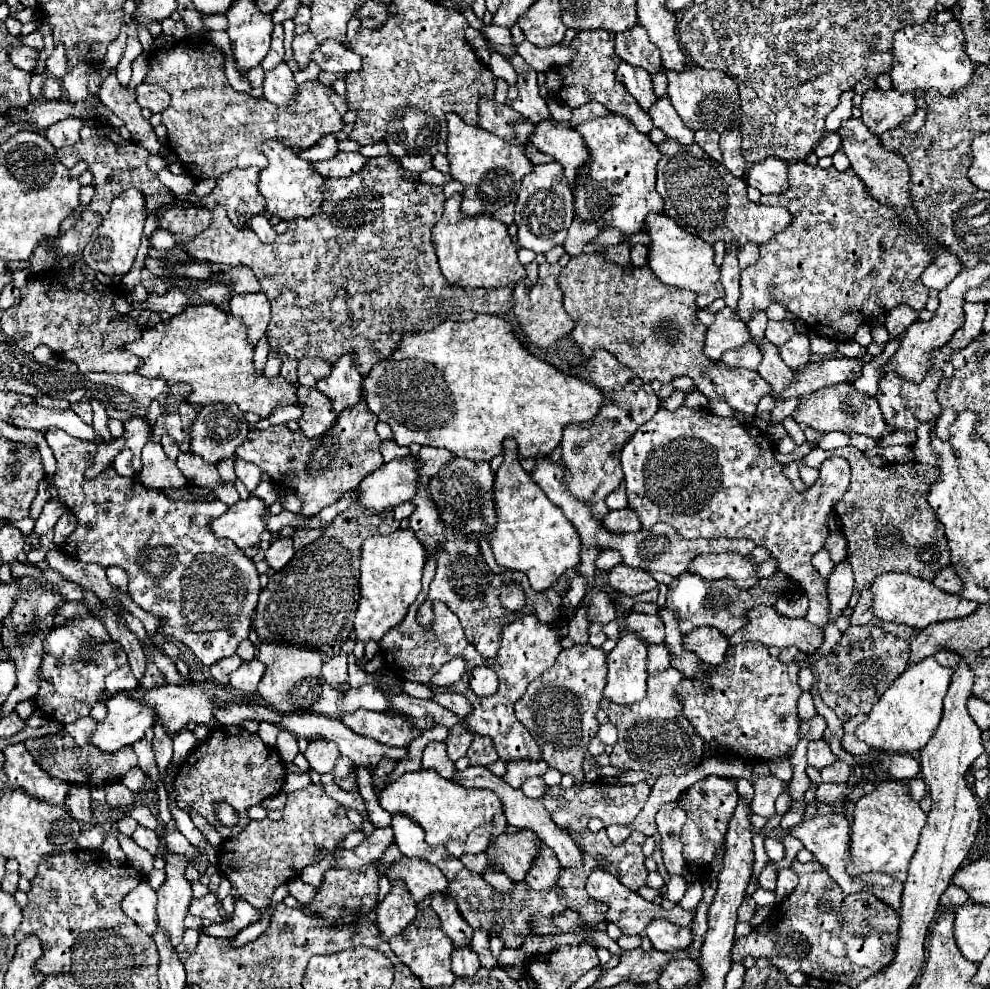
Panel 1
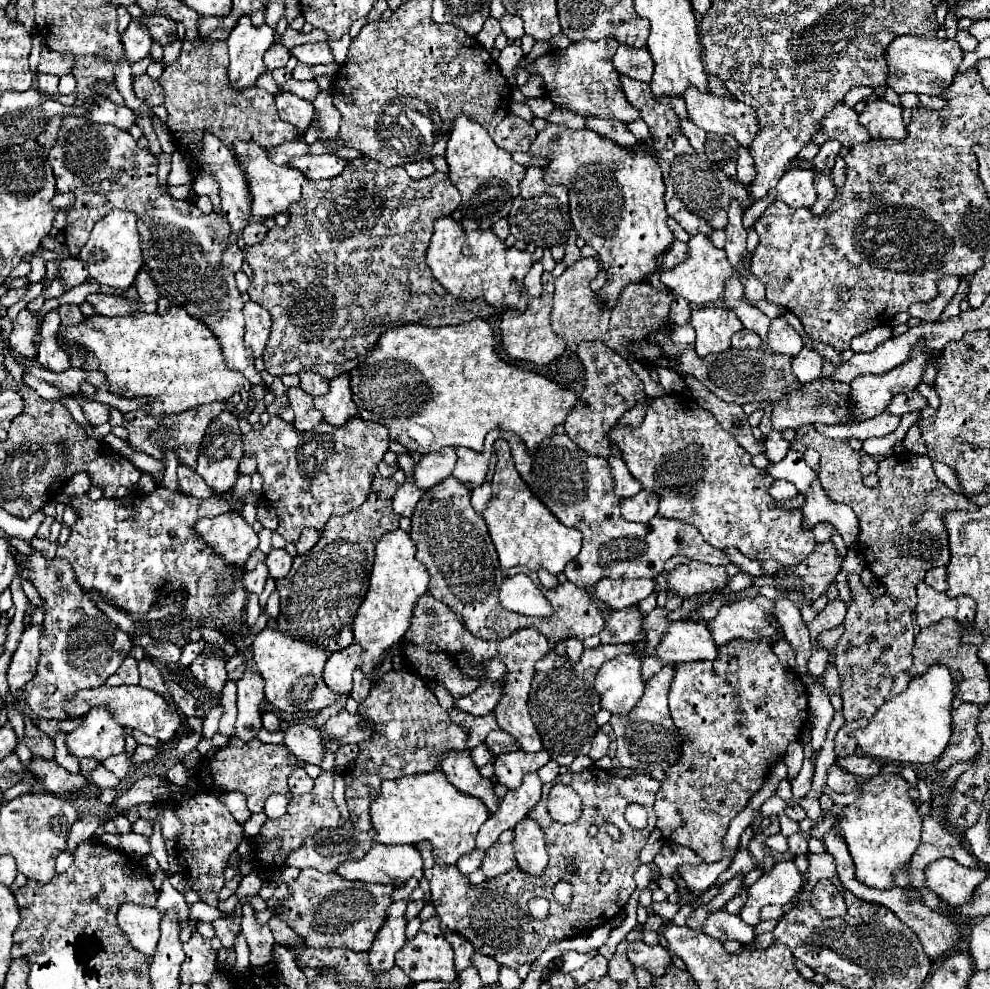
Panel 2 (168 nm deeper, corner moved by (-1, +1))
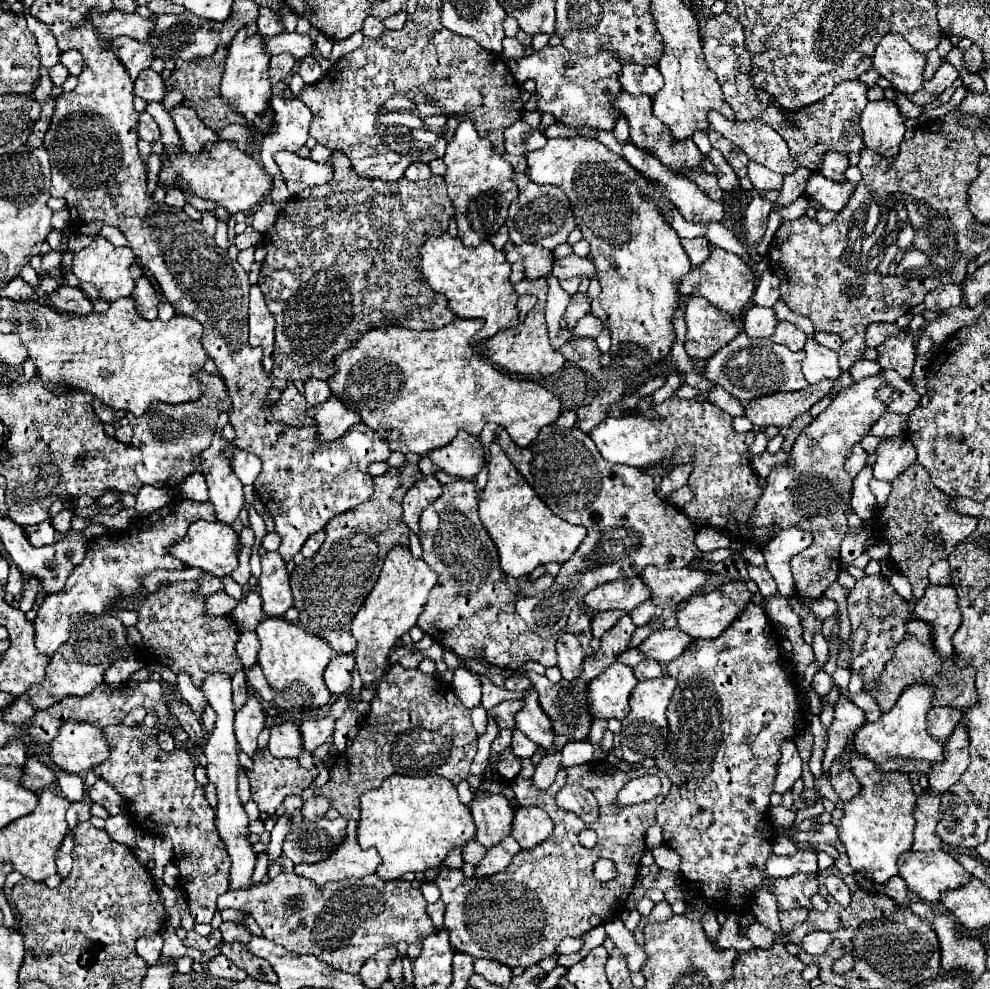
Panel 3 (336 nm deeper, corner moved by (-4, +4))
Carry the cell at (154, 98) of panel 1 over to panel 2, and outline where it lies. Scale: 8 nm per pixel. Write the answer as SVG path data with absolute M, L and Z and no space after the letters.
M138 75L134 77L134 93L138 99L148 103L150 107L162 105L164 103L164 91L158 81L150 79L148 75Z

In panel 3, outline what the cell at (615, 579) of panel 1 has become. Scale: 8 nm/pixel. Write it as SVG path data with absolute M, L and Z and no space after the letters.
M623 578L615 582L607 582L595 590L591 590L583 602L587 608L603 612L603 610L627 610L631 612L637 604L649 598L651 590L639 578Z

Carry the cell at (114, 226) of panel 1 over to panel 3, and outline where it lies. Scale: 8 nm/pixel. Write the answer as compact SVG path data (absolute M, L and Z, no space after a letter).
M97 236L87 248L75 252L73 256L73 266L71 272L81 280L81 282L93 282L101 290L101 298L107 302L113 302L123 296L131 296L133 292L133 280L129 276L131 264L137 260L133 250L129 246L113 246L107 238Z

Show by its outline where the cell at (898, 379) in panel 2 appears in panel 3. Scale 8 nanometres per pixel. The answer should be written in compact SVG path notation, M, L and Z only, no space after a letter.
M877 374L839 392L831 400L831 406L799 434L791 448L791 464L775 468L769 474L767 486L755 506L755 522L759 522L759 526L771 526L771 522L775 522L781 530L797 526L813 534L811 546L793 556L791 562L793 580L805 596L821 598L841 572L839 544L847 532L845 510L849 508L853 488L851 476L841 470L843 456L847 456L847 450L851 450L851 446L857 444L887 412L887 406L877 398L877 390L883 386L885 378Z

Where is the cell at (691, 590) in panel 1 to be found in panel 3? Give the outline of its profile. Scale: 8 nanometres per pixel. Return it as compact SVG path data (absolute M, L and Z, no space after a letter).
M635 646L635 648L627 648L627 650L623 652L623 656L619 656L619 662L629 664L629 666L637 666L637 664L639 664L643 658L645 658L643 650Z

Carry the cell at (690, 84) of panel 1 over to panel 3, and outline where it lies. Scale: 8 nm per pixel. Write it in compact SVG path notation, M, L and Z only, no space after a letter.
M711 110L709 116L707 116L707 122L709 122L709 128L723 134L725 138L729 138L735 146L743 148L743 152L749 156L749 160L753 162L759 162L763 164L765 168L773 170L773 172L779 172L779 174L789 174L793 172L799 164L791 158L789 154L789 148L787 148L787 142L771 128L771 126L765 126L763 120L755 118L755 120L749 120L749 122L739 122L739 120L727 120L723 114L719 114L717 110Z

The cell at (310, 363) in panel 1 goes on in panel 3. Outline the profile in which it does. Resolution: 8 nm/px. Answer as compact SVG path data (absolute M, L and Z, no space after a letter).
M309 378L305 382L305 398L307 398L307 404L309 406L315 406L315 404L321 404L325 402L327 398L331 396L331 388L325 380L315 380L315 378Z

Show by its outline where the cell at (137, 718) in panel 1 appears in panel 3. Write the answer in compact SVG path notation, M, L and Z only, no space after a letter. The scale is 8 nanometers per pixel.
M67 720L51 742L51 760L61 770L77 776L93 770L109 758L109 752L111 746L103 736L103 728L79 720Z

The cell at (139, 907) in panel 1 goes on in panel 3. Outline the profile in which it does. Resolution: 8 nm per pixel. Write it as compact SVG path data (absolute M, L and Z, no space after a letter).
M147 934L147 936L141 936L137 940L137 954L147 962L147 964L155 964L159 954L161 954L161 948L163 948L163 938L161 934Z

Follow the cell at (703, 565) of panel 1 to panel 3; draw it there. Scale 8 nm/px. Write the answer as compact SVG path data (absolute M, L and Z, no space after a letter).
M647 566L647 570L643 570L641 574L641 580L651 588L653 604L661 608L679 606L681 602L691 598L693 592L707 582L707 578L709 572L693 570L689 566L679 570L661 570L655 566Z

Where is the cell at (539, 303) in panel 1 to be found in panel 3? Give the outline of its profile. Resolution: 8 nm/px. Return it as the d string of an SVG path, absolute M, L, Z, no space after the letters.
M537 278L537 280L521 280L519 282L519 292L521 294L535 294L539 300L535 304L535 308L527 314L527 318L515 326L515 328L507 328L497 332L495 336L491 336L485 342L485 354L489 354L489 360L503 366L509 372L517 372L517 374L553 374L557 372L563 364L565 358L563 354L559 354L557 350L551 348L549 338L547 338L547 324L545 324L545 298L547 298L547 282L545 278Z

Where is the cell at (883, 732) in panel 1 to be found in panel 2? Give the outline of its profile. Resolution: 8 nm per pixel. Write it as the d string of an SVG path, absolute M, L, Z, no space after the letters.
M932 665L922 677L912 679L900 695L888 699L866 727L854 729L852 737L864 755L880 761L914 765L934 763L950 743L952 701L954 685L950 671L944 665Z

